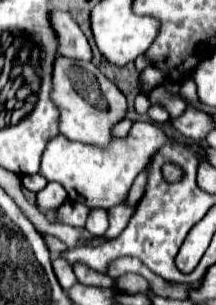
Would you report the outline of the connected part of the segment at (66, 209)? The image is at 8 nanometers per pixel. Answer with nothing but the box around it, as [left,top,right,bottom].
[56,202,90,228]

